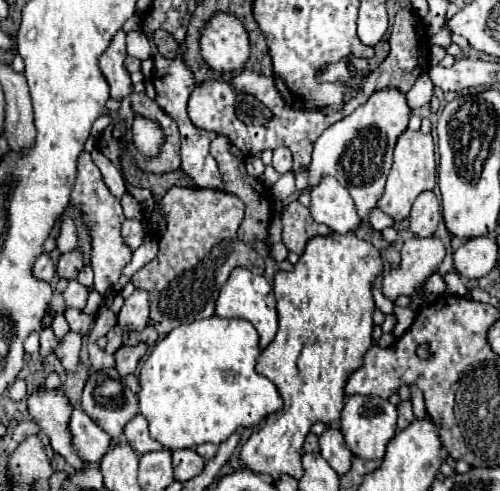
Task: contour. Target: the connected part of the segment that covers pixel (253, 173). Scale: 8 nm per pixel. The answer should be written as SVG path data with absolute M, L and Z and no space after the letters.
M250 155L246 157L246 171L250 173L250 177L260 177L264 173L264 163L260 157L256 155Z

